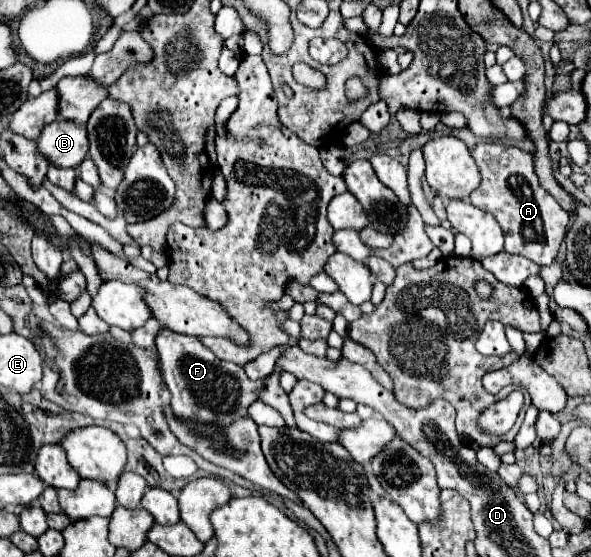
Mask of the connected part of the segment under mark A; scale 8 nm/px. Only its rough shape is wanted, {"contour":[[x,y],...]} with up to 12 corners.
{"contour":[[472,148],[470,202],[494,214],[506,252],[550,266],[568,212],[528,152]]}

